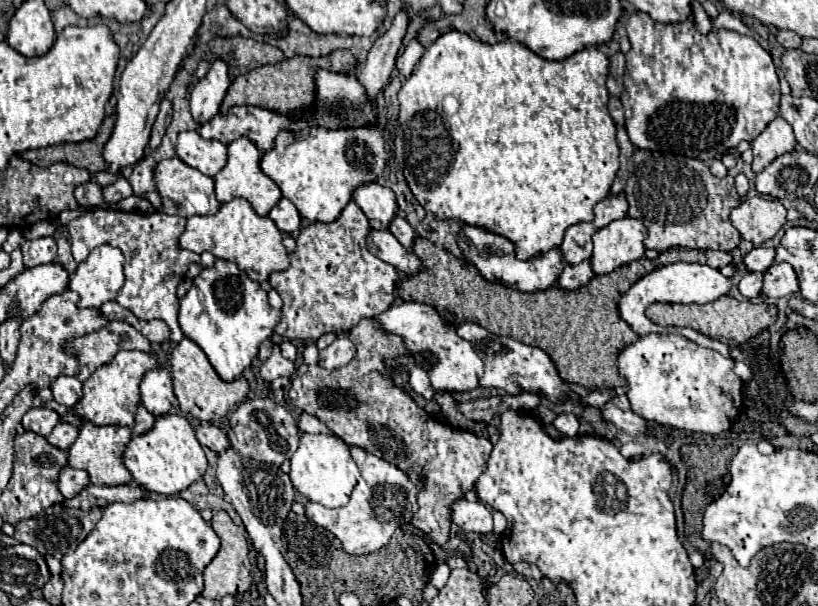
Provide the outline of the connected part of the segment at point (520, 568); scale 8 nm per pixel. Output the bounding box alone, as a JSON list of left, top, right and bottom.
[514,562,542,580]

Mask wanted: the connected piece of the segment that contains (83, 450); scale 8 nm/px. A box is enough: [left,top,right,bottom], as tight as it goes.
[68,424,132,486]

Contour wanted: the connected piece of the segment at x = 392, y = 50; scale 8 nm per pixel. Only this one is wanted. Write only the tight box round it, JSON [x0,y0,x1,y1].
[358,6,408,108]

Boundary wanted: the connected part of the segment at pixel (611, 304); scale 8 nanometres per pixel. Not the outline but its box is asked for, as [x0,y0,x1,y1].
[398,236,684,390]

